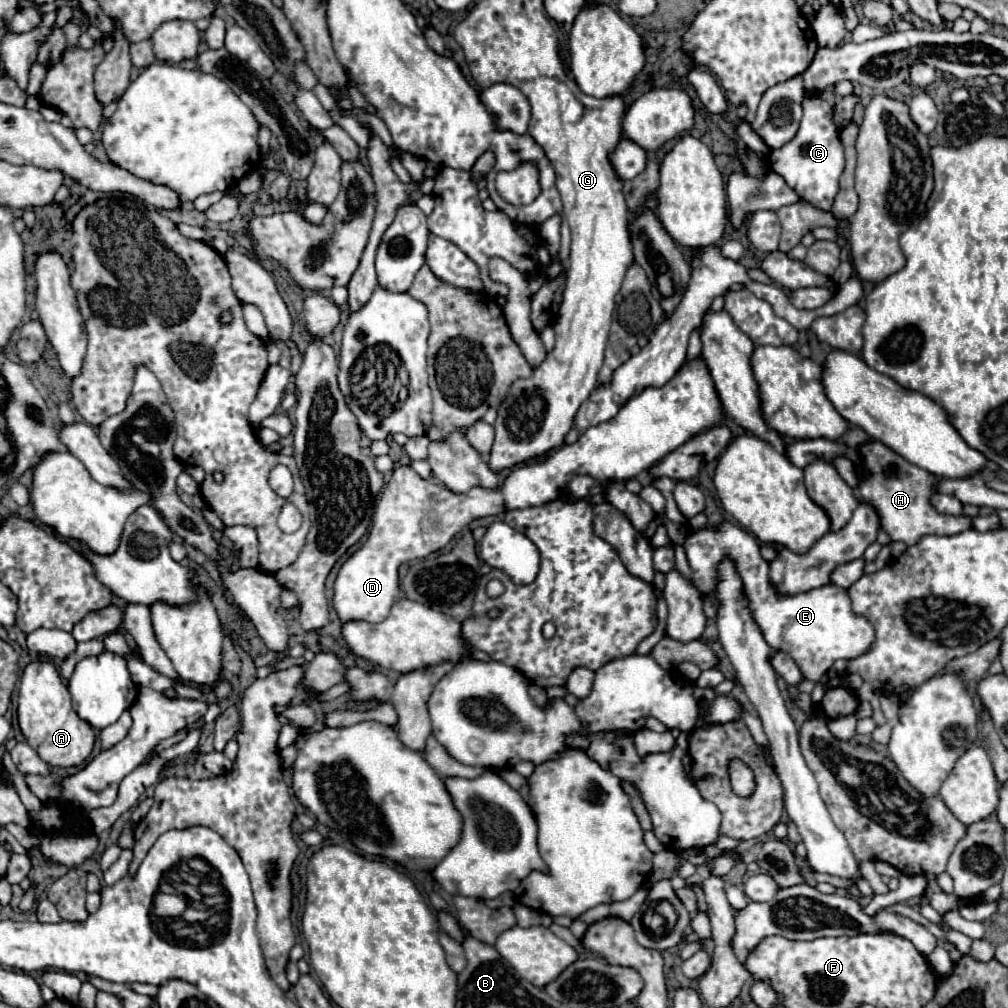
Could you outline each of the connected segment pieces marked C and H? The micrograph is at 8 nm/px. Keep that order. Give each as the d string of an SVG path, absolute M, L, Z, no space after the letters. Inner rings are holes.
M809 95L803 101L803 119L797 135L785 143L785 147L769 153L769 167L779 173L787 185L799 193L801 199L813 203L819 209L831 211L839 189L839 177L845 167L845 157L839 141L839 127L833 121L833 107L825 99Z
M879 441L865 443L861 447L861 455L867 475L859 481L855 497L871 503L877 509L881 517L881 527L889 533L891 541L903 541L905 545L915 545L925 535L957 535L971 527L971 517L949 517L937 513L931 507L929 503L931 481L937 479L935 475L907 463L903 457L897 457L891 449L887 449ZM889 465L897 465L897 475L885 473Z

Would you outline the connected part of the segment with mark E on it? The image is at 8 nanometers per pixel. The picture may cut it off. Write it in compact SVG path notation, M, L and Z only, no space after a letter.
M721 521L715 527L689 531L685 535L683 547L687 553L689 567L693 571L693 583L703 595L717 591L717 567L723 559L729 559L735 565L735 571L743 583L741 591L749 603L753 621L763 633L763 639L773 651L789 653L801 667L805 679L821 681L837 659L859 657L871 647L875 639L873 627L865 617L855 615L851 611L851 601L845 589L825 585L797 595L779 593L769 579L769 563L759 555L755 535L741 529L739 525L731 521Z

